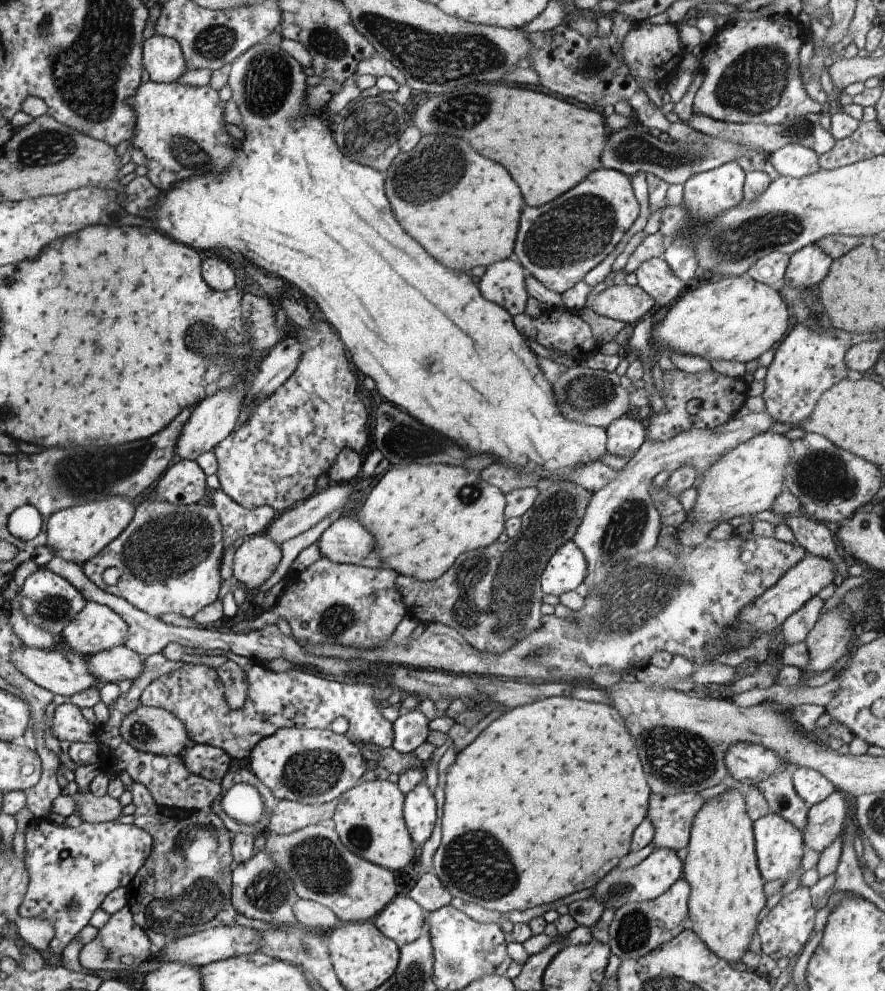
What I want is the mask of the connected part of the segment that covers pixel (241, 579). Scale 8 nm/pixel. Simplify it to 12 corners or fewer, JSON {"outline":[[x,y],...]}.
{"outline":[[264,535],[236,550],[233,575],[247,592],[272,576],[282,551]]}

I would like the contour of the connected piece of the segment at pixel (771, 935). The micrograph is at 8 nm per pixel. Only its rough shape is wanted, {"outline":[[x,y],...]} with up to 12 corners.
{"outline":[[808,887],[757,924],[767,959],[798,957],[814,930]]}

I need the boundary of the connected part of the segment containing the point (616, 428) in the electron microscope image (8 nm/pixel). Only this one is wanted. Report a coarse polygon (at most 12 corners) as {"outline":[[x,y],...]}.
{"outline":[[634,418],[607,426],[607,452],[634,456],[647,430]]}

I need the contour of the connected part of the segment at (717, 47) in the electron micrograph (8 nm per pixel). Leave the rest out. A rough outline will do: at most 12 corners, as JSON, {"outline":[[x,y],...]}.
{"outline":[[790,16],[732,21],[702,56],[693,114],[779,125],[824,106]]}

